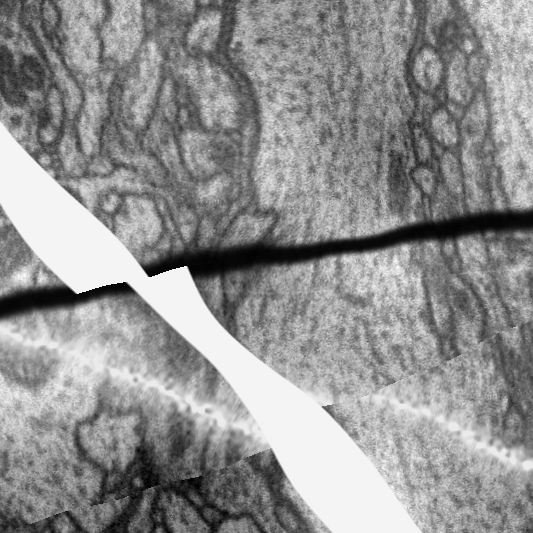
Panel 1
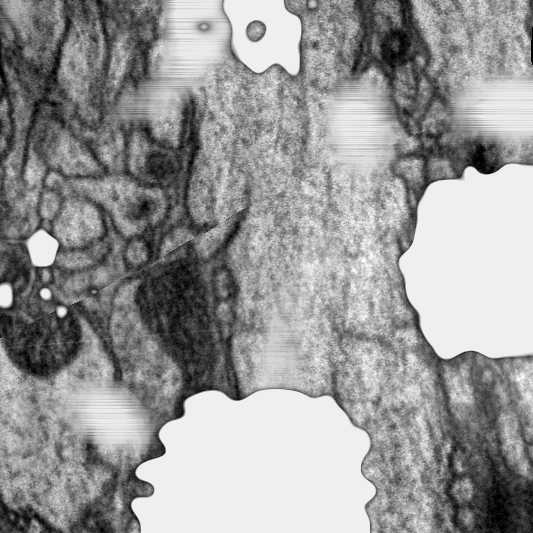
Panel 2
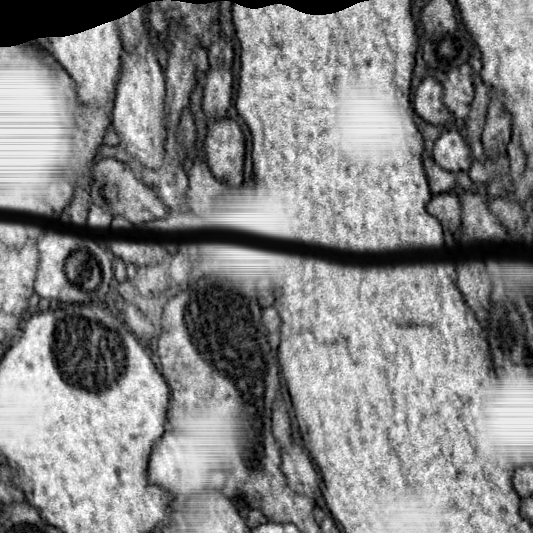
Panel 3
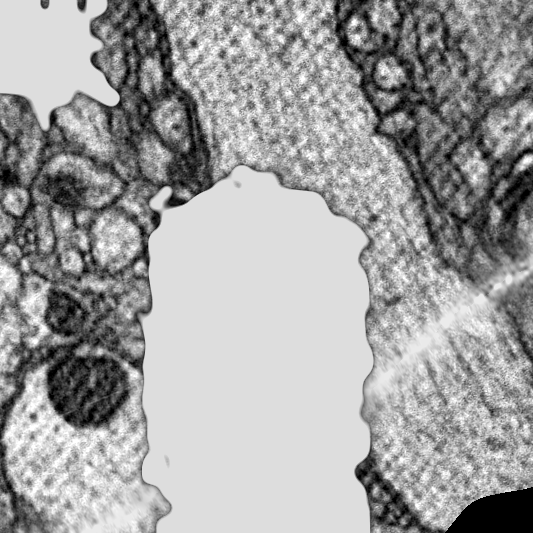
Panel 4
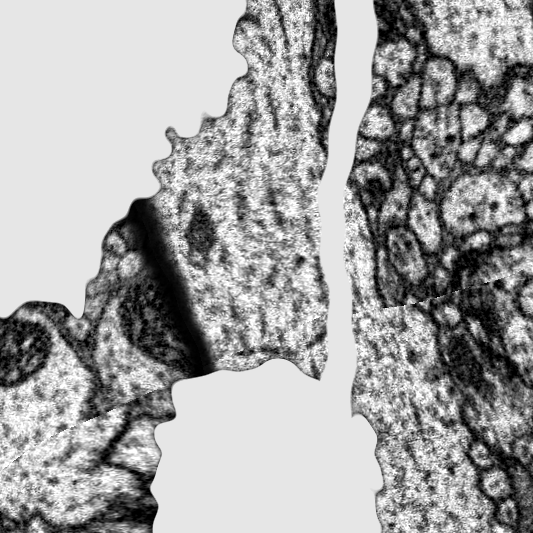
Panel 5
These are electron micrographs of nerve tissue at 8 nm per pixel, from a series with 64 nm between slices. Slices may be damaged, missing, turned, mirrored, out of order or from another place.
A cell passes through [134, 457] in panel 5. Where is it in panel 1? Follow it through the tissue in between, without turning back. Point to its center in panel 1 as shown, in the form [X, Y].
[114, 440]

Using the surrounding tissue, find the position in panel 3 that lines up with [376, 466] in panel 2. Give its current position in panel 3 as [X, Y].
[435, 463]

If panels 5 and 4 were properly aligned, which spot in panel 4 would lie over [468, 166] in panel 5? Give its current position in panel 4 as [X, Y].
[491, 94]

